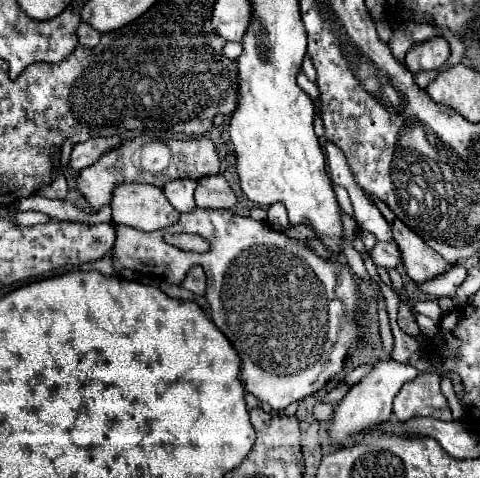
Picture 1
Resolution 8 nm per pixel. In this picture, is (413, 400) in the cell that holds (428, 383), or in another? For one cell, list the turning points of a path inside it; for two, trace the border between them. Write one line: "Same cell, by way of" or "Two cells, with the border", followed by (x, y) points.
Same cell, by way of (413, 399)

